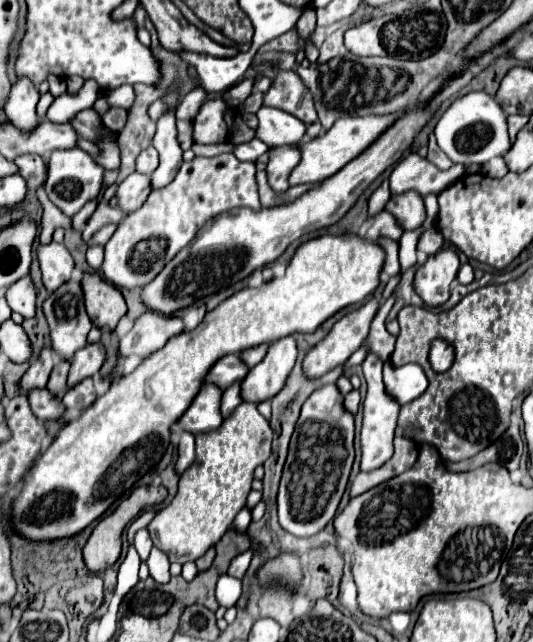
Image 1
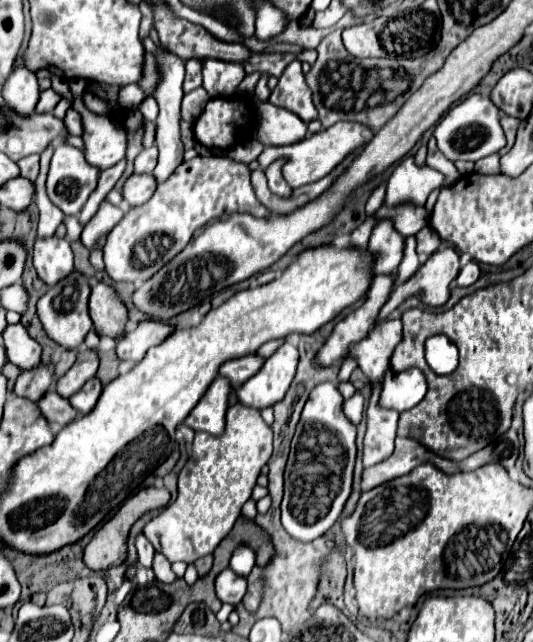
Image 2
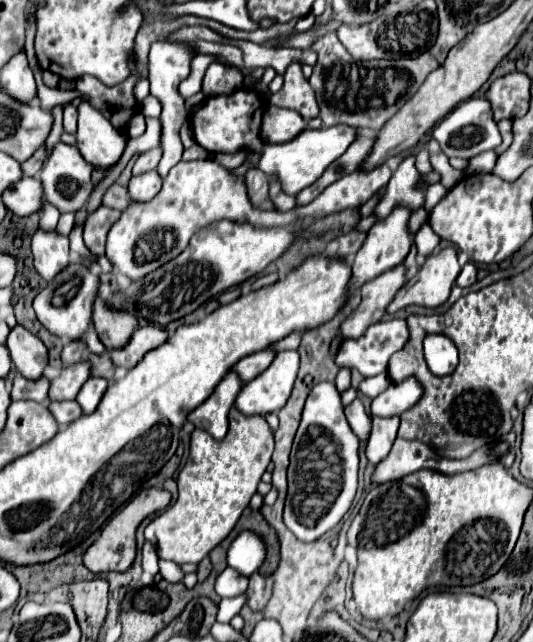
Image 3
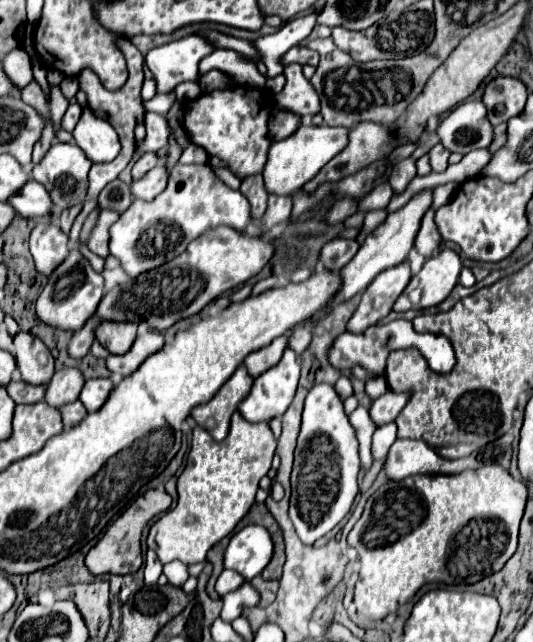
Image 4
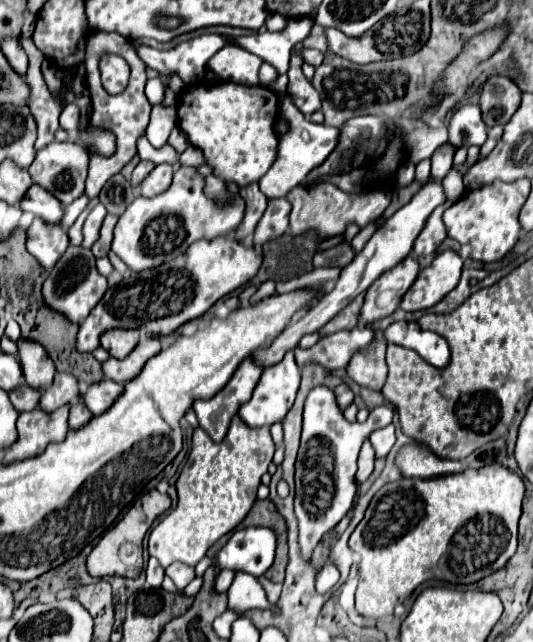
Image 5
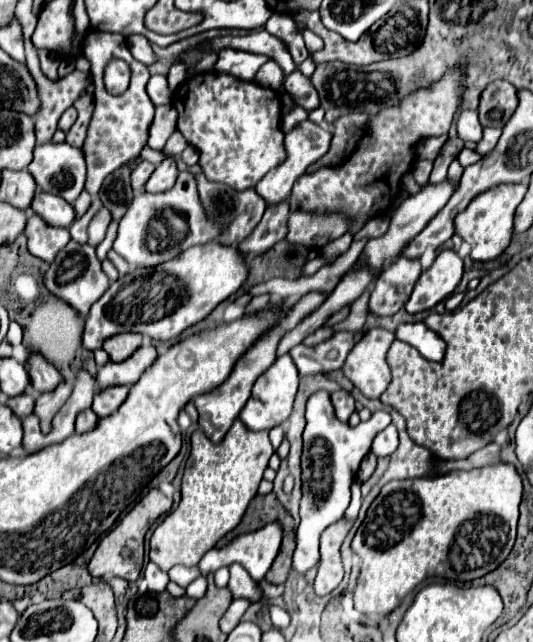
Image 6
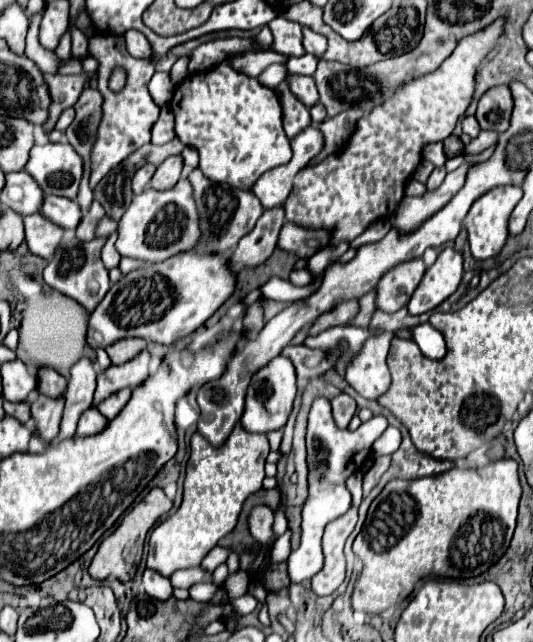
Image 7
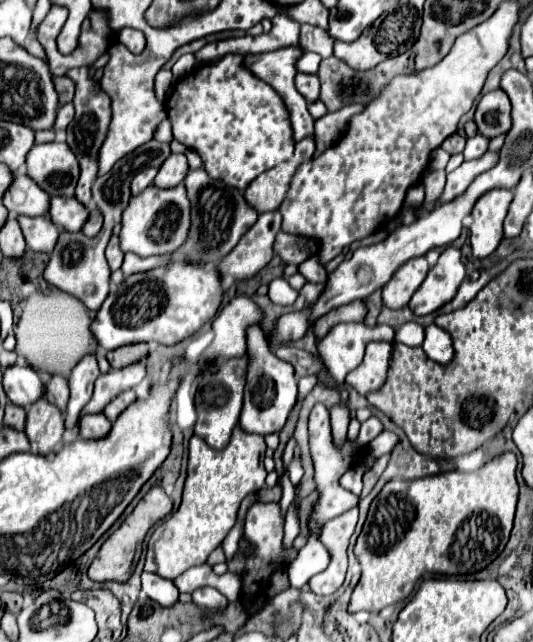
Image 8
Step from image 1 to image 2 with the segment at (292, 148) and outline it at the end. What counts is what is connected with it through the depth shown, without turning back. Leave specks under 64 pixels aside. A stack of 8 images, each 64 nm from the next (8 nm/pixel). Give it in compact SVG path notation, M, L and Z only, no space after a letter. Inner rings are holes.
M276 160L272 162L268 168L266 168L266 178L268 178L268 186L274 194L278 196L284 196L284 198L290 198L292 194L292 188L288 188L284 176L282 176L282 166L284 166L284 160Z

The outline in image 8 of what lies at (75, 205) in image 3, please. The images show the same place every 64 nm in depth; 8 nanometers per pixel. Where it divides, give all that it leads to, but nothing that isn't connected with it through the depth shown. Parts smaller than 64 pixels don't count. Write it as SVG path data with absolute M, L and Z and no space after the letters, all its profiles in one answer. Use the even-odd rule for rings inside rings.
M34 144L26 158L26 174L50 196L74 196L80 166L68 144Z

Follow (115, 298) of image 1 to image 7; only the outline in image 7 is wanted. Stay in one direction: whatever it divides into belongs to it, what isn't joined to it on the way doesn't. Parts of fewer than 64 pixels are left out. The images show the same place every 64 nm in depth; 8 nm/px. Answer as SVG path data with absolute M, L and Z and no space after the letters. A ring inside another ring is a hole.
M128 338L128 340L118 340L116 344L108 346L106 352L112 360L112 364L124 364L132 360L136 354L140 354L146 348L146 340L140 338Z

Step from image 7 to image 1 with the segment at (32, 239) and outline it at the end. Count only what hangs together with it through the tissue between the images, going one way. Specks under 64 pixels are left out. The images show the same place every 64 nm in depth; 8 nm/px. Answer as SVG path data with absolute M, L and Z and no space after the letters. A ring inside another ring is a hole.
M48 244L38 248L38 260L42 270L42 282L48 292L54 292L60 288L60 284L66 284L74 270L74 260L64 244Z

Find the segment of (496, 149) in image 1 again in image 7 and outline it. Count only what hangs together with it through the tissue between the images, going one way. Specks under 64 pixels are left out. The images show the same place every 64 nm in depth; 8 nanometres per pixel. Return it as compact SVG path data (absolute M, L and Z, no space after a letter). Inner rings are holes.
M464 116L462 118L462 132L470 138L476 138L480 134L480 126L478 126L478 120L474 116Z

